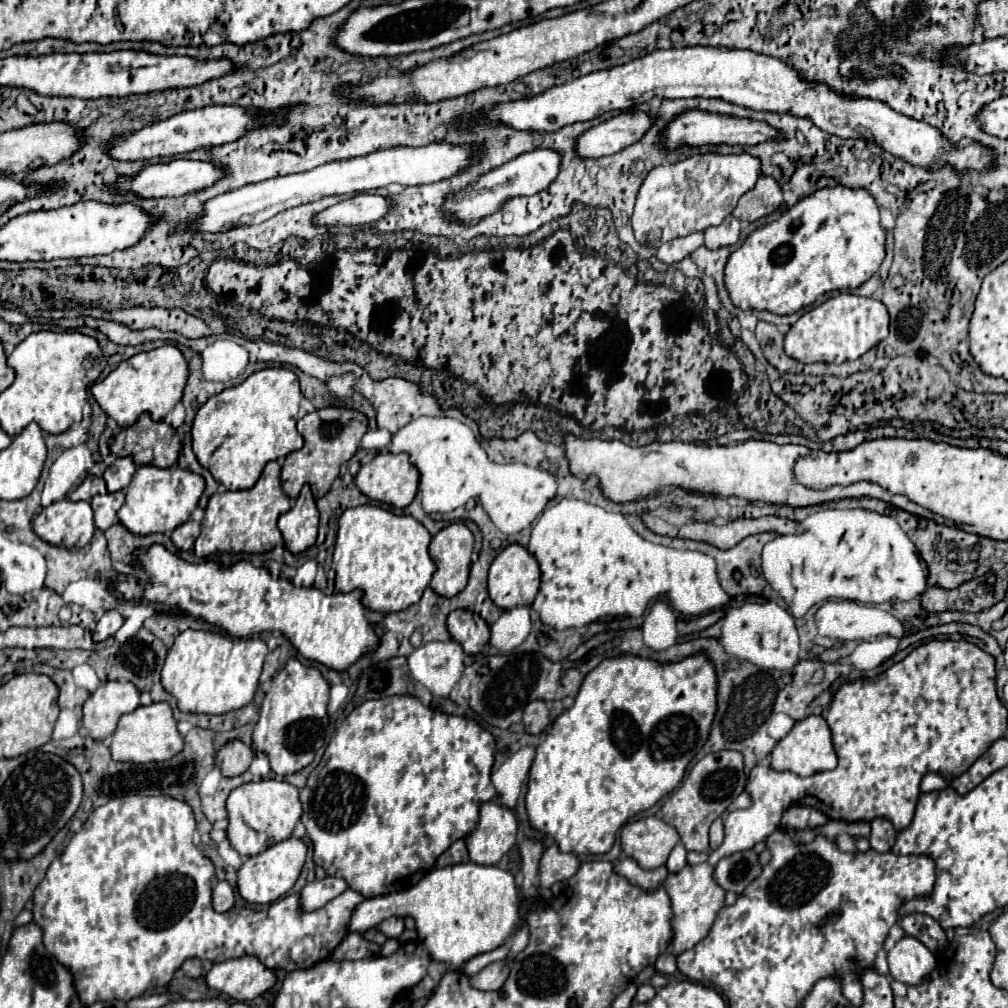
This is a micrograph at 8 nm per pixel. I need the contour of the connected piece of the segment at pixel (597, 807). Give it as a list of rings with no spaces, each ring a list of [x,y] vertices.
[[[705,651],[689,655],[689,657],[675,661],[675,663],[659,663],[655,659],[643,659],[643,657],[637,657],[637,655],[631,655],[631,653],[617,655],[617,657],[611,657],[611,659],[603,659],[583,679],[573,707],[563,711],[553,721],[553,727],[547,733],[545,741],[537,747],[537,755],[535,755],[535,761],[531,765],[531,773],[529,773],[529,791],[527,791],[527,797],[525,797],[531,825],[535,829],[551,835],[555,839],[555,843],[559,845],[561,853],[575,853],[575,855],[607,853],[613,847],[615,835],[617,835],[617,831],[621,829],[623,823],[627,823],[637,813],[653,807],[657,801],[661,801],[665,795],[669,795],[681,783],[689,761],[709,739],[715,713],[717,713],[717,673],[715,673],[713,661],[707,657]]]

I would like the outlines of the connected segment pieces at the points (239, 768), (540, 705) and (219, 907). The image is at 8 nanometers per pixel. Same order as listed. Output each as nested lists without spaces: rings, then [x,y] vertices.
[[[233,739],[219,749],[219,753],[215,757],[215,765],[219,765],[219,769],[225,777],[235,777],[235,775],[241,775],[243,771],[247,771],[251,759],[253,759],[253,749],[249,745],[245,745],[243,741]]]
[[[531,701],[531,703],[525,707],[523,725],[525,725],[525,731],[527,731],[527,733],[537,735],[537,733],[541,733],[549,723],[551,723],[551,719],[549,719],[549,709],[547,709],[547,703],[545,703],[545,701]]]
[[[219,881],[213,889],[213,907],[219,913],[225,913],[233,907],[235,903],[235,891],[227,881]]]

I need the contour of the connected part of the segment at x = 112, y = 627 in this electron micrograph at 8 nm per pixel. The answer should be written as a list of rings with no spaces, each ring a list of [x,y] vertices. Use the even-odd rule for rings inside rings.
[[[115,609],[105,611],[103,617],[97,621],[97,627],[93,631],[93,641],[97,643],[97,641],[103,641],[107,637],[113,637],[115,631],[123,625],[123,621],[125,619],[123,619],[123,615],[119,611],[115,611]]]

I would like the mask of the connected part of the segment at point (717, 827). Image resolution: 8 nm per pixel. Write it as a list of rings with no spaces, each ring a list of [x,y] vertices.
[[[721,817],[713,821],[711,831],[709,831],[709,841],[711,841],[711,843],[709,843],[711,849],[717,849],[717,847],[721,845],[721,841],[723,841],[723,819],[721,819]]]

